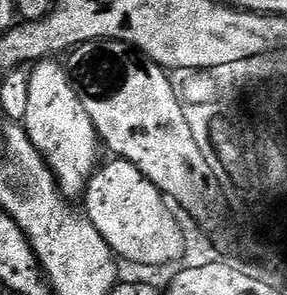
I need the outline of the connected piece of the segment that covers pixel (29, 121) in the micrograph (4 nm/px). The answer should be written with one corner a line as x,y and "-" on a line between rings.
41,61
29,74
29,100
22,129
48,163
61,195
83,196
88,181
101,166
102,144
93,121
72,87
72,76
60,61

